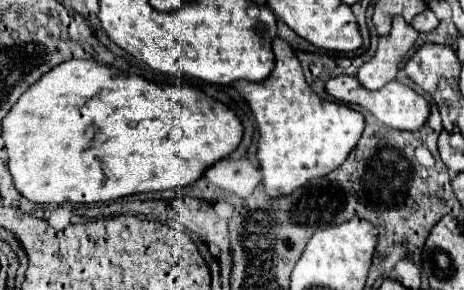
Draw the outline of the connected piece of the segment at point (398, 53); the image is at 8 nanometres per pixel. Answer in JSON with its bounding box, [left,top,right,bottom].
[360,16,418,90]

